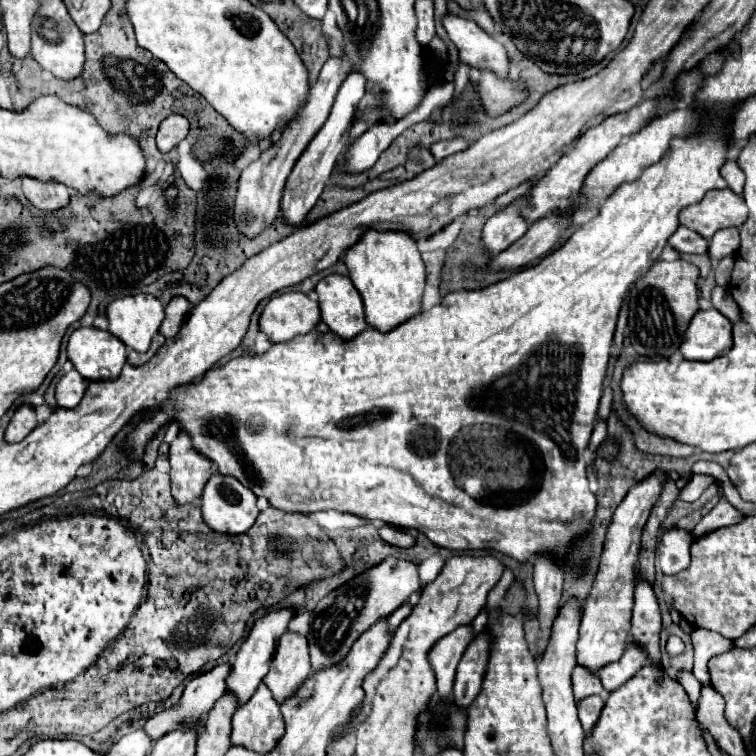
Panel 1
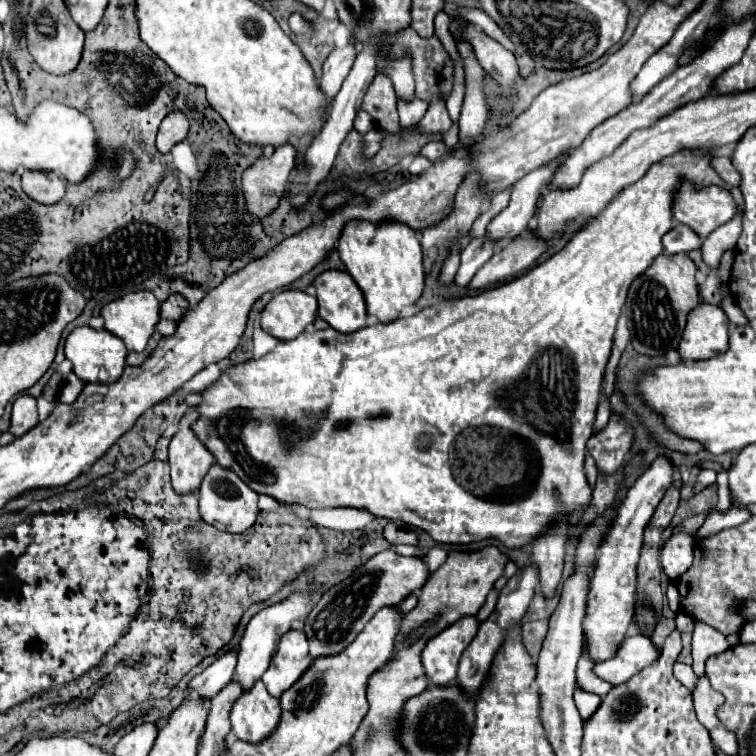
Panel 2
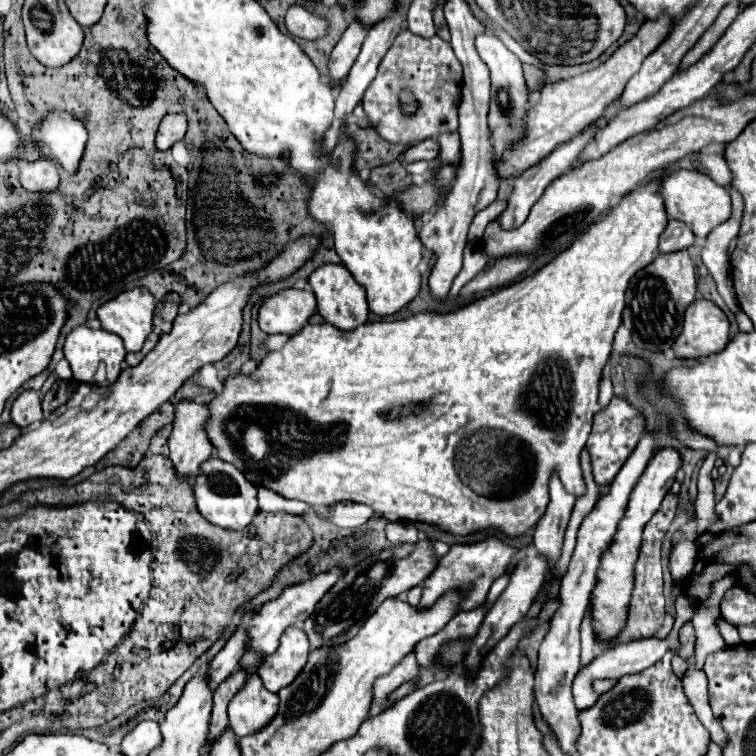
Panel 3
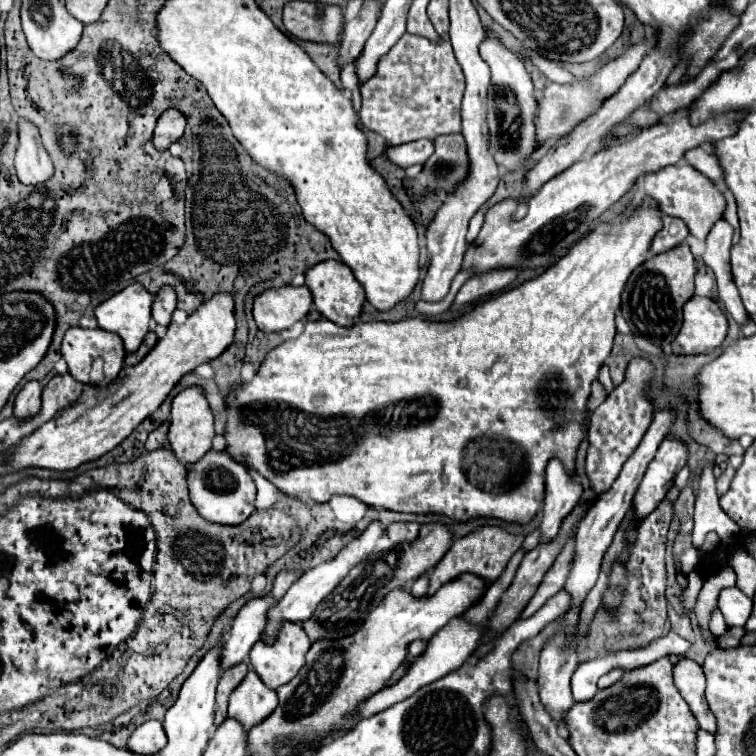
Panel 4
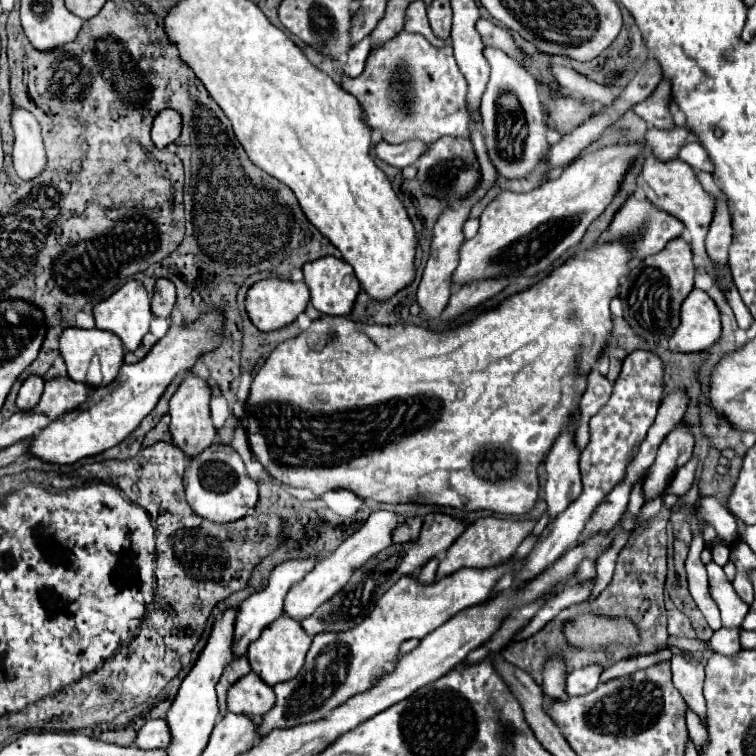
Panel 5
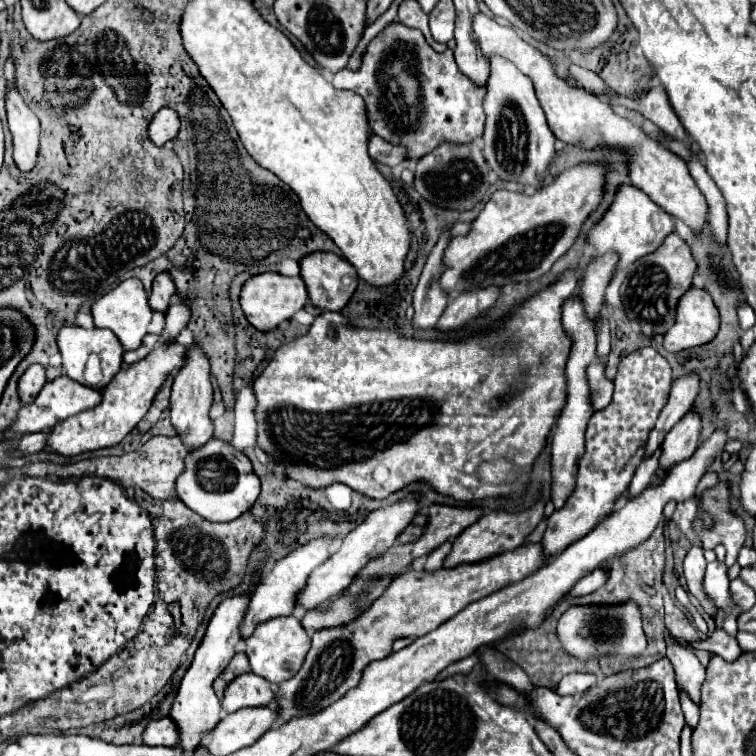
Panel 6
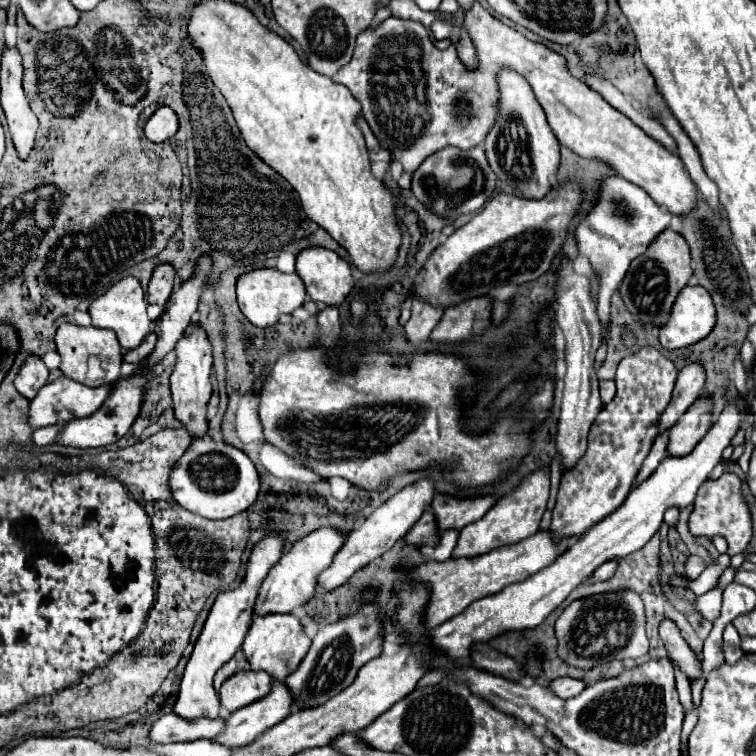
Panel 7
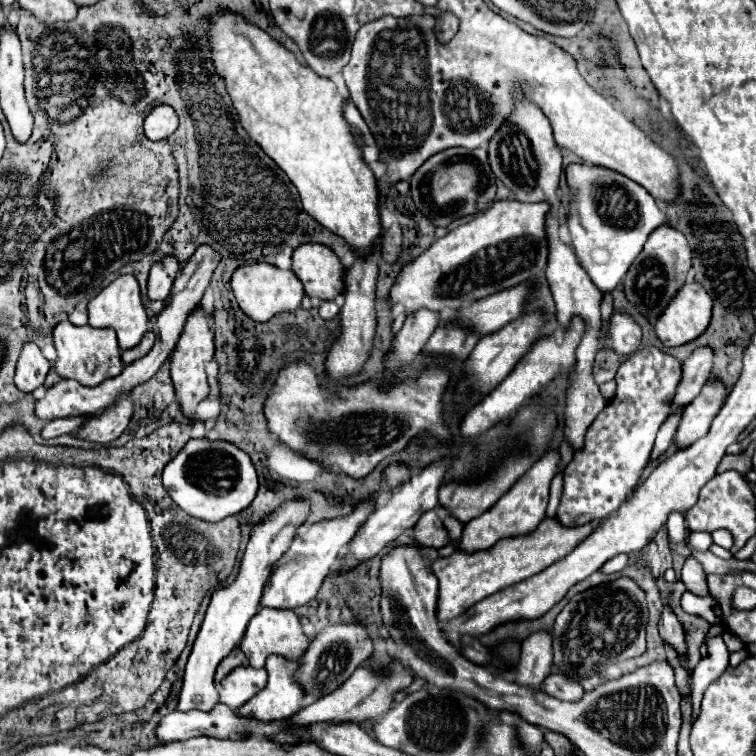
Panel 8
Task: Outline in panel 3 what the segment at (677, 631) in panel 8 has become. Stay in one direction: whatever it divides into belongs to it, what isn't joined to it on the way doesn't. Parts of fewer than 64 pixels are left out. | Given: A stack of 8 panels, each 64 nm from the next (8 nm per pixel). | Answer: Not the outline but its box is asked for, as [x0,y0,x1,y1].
[680,666,726,746]

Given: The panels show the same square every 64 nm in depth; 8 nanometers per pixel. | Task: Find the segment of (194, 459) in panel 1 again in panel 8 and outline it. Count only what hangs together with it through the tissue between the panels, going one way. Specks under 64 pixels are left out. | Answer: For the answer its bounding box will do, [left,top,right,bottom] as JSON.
[170,306,214,420]

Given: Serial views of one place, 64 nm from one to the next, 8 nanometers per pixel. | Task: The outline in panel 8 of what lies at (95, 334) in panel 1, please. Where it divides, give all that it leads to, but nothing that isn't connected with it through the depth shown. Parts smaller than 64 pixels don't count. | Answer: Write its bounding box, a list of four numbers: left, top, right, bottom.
[54,322,122,386]

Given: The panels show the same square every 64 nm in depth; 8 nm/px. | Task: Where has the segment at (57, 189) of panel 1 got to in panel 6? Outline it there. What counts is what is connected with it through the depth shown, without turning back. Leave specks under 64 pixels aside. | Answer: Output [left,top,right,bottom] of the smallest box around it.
[6,78,40,170]

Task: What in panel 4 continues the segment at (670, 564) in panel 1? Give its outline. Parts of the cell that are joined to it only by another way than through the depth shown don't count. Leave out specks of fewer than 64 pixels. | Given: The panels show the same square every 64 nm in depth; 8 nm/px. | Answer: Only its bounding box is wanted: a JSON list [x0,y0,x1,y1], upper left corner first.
[680,548,700,574]

